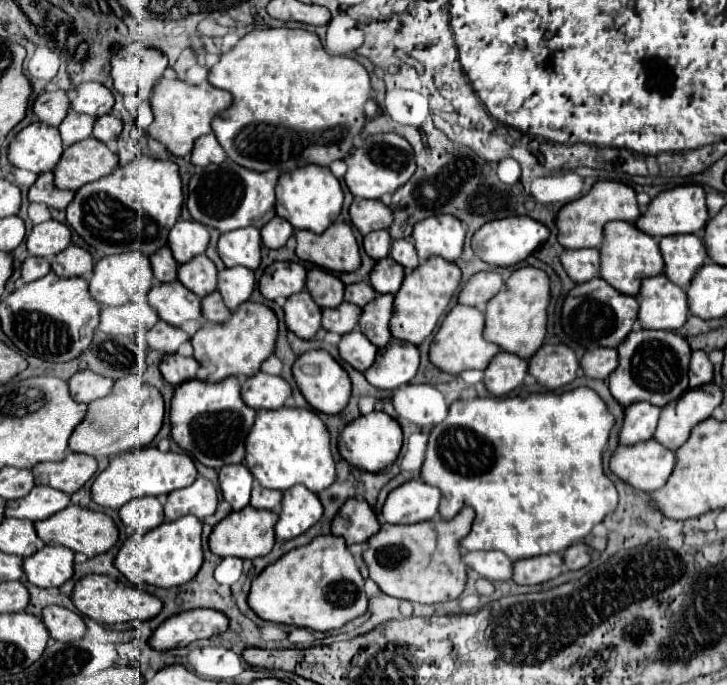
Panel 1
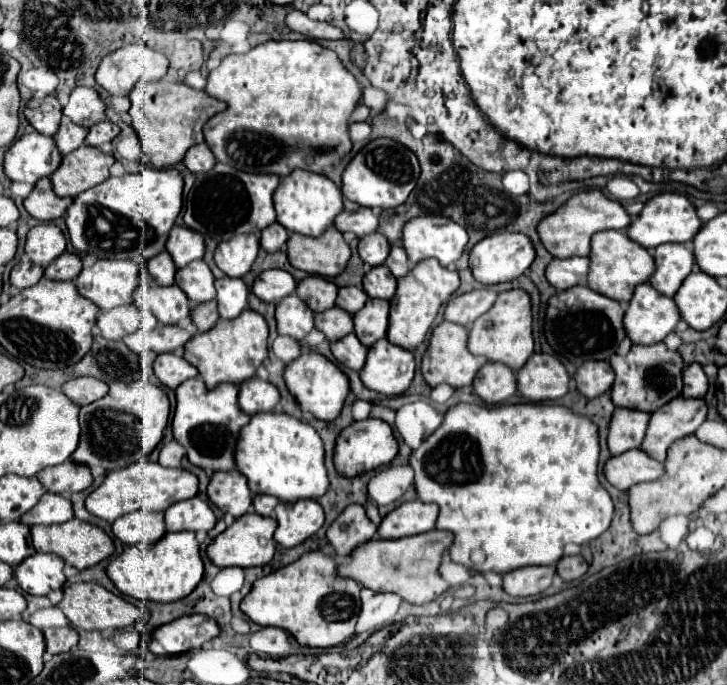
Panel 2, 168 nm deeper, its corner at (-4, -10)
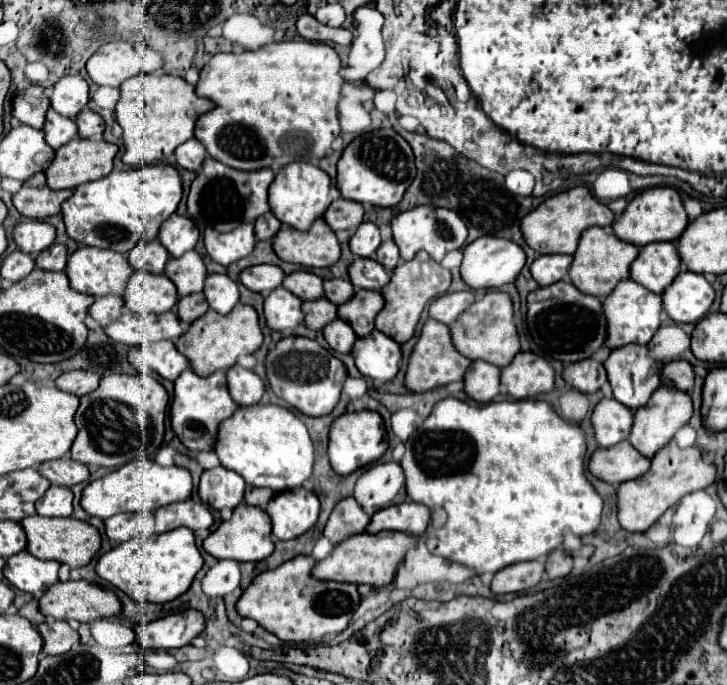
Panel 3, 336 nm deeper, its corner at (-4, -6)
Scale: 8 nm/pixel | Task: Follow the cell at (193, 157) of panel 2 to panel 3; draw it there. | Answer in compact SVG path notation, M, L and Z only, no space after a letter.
M190 139L190 141L182 143L174 151L174 155L176 155L176 161L180 167L184 167L188 171L198 171L206 159L206 149L198 139Z

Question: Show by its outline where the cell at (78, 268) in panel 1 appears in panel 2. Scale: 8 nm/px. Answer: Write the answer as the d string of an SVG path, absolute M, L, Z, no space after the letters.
M62 253L44 269L44 277L54 281L70 281L70 279L76 279L80 271L82 271L80 257L74 253Z

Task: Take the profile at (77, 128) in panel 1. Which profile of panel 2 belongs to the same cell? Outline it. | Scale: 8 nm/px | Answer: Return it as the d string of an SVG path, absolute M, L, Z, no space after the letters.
M62 119L60 127L58 127L58 133L54 135L54 141L56 141L56 147L62 155L74 151L76 147L80 147L86 139L86 133L88 129L86 127L80 127L76 123L72 123L70 119Z

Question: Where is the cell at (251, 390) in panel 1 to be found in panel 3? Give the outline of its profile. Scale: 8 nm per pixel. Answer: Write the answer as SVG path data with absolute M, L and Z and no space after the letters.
M240 365L230 367L228 371L228 383L230 383L230 395L232 399L242 407L260 403L264 395L264 381L250 369L244 369Z

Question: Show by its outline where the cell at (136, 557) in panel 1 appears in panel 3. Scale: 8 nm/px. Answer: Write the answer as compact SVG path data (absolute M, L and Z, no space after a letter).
M180 527L152 535L150 539L130 539L116 545L98 559L96 573L138 603L166 603L188 591L202 565L204 561L196 547L194 533L188 527Z

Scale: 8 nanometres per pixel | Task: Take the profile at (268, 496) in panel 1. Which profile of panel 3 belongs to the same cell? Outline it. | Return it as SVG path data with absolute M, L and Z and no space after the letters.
M248 487L246 489L246 495L244 495L244 501L248 505L254 505L254 507L260 507L260 509L266 509L268 501L274 497L274 491L272 489L256 489L256 487Z

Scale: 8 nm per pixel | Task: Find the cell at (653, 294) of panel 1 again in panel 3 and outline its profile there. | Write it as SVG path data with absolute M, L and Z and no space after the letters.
M630 279L618 283L618 287L606 299L602 299L602 305L608 319L608 329L610 329L610 339L606 341L608 347L622 347L628 343L648 345L660 327L660 317L664 311L660 295L648 291L646 287Z

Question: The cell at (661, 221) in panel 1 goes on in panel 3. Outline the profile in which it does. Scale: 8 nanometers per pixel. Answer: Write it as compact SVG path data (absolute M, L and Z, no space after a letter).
M652 187L646 191L640 191L626 207L626 211L612 223L614 233L636 247L644 247L654 241L676 241L684 229L688 227L690 219L686 215L686 209L682 205L682 199L676 189L672 187Z

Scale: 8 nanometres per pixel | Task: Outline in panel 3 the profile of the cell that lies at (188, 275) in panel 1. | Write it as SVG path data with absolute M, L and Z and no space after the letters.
M188 251L186 255L182 255L182 259L170 259L164 275L178 287L180 297L202 293L204 281L208 277L204 261L196 251Z

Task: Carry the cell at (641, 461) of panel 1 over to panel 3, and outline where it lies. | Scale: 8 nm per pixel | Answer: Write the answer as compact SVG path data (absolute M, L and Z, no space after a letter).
M628 441L610 449L596 449L590 459L590 473L608 483L638 479L650 471L650 459L638 453Z

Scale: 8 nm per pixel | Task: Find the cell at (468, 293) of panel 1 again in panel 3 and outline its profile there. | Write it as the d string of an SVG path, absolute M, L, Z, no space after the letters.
M460 291L460 293L446 293L432 301L430 305L430 317L440 323L454 323L472 303L476 301L474 291Z

